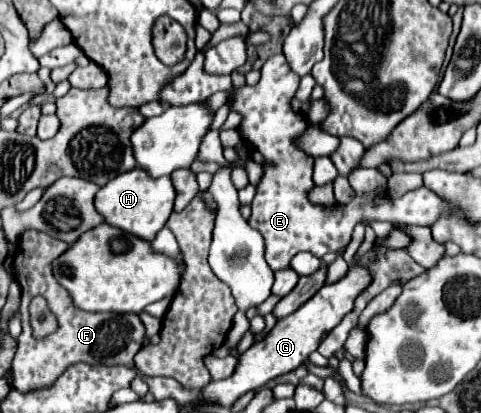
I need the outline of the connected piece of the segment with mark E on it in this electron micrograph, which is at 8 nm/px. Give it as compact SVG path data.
M196 54L192 64L186 72L174 76L170 82L164 84L160 90L160 100L168 102L170 106L186 106L204 102L208 96L216 92L228 92L228 106L232 112L242 116L238 126L240 138L248 142L254 150L264 156L262 164L262 178L256 186L256 196L252 200L252 214L248 224L258 230L266 244L266 262L272 270L286 268L298 252L312 252L314 256L322 258L328 252L334 252L346 246L352 240L352 230L360 220L390 220L394 224L422 224L432 226L440 216L452 216L456 208L452 202L438 196L428 188L416 188L406 192L398 200L384 202L376 206L374 202L356 196L348 204L334 204L334 206L316 206L310 202L308 194L314 188L312 180L312 164L314 158L308 156L302 148L298 148L296 140L308 130L310 122L304 114L296 112L290 104L292 94L298 88L300 76L292 72L284 54L270 56L262 66L262 78L256 86L240 86L236 88L230 82L230 76L212 76L206 74L202 68L202 54Z

